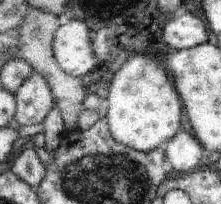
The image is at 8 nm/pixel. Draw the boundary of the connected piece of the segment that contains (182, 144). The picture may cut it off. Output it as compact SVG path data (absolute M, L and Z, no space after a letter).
M180 129L172 138L164 140L159 148L164 152L164 160L173 175L182 175L190 172L194 166L201 163L202 145L185 130Z

